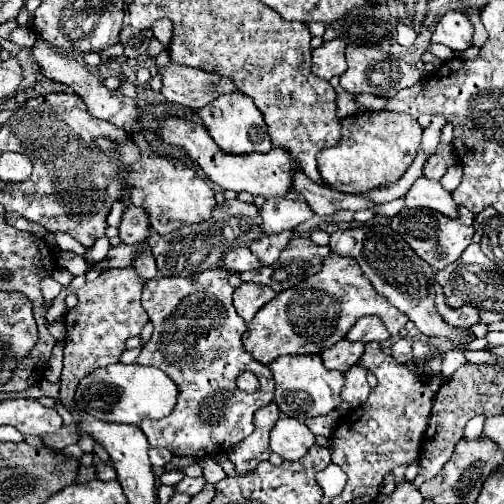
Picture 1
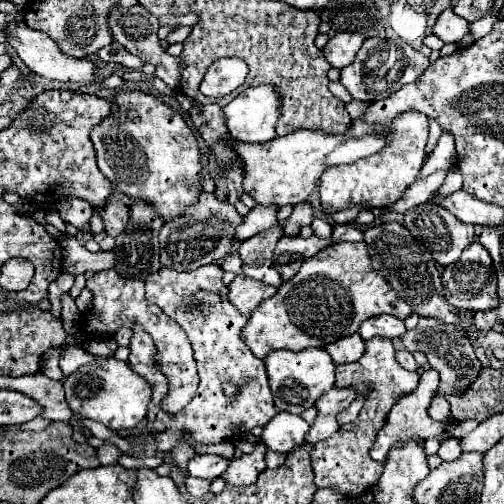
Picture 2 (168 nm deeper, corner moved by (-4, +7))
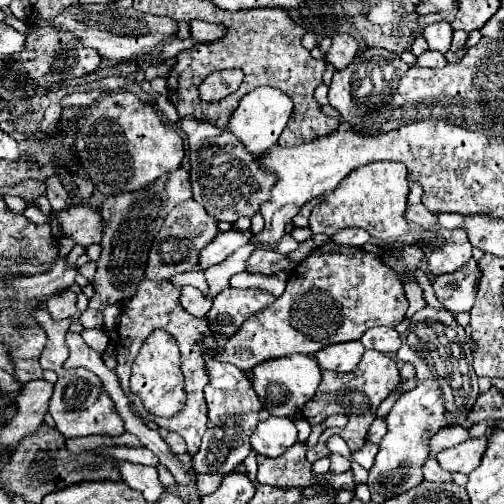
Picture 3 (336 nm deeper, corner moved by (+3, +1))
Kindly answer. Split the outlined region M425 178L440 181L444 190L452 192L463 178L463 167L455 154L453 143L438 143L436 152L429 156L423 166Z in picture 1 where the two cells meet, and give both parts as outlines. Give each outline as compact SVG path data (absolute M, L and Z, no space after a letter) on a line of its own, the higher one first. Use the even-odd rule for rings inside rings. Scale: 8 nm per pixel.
M442 141L438 143L436 152L429 156L423 166L425 178L438 180L444 176L446 169L457 164L458 158L455 154L453 143L444 144Z
M457 161L446 169L444 176L440 179L440 184L444 187L444 190L452 192L457 186L460 185L460 181L463 178L463 167L461 162Z

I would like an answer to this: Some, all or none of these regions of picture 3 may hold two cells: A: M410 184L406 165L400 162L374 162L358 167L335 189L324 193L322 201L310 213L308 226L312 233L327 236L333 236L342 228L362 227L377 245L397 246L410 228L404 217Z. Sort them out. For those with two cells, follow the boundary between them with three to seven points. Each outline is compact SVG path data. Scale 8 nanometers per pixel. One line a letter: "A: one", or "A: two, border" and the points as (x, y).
A: one

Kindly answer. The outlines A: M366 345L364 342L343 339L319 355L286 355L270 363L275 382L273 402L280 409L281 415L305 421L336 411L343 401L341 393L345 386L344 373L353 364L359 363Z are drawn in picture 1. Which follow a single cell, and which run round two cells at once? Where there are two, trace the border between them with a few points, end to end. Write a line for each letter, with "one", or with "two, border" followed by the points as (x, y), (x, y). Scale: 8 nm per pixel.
A: two, border (319, 355), (328, 368), (337, 369), (343, 373)

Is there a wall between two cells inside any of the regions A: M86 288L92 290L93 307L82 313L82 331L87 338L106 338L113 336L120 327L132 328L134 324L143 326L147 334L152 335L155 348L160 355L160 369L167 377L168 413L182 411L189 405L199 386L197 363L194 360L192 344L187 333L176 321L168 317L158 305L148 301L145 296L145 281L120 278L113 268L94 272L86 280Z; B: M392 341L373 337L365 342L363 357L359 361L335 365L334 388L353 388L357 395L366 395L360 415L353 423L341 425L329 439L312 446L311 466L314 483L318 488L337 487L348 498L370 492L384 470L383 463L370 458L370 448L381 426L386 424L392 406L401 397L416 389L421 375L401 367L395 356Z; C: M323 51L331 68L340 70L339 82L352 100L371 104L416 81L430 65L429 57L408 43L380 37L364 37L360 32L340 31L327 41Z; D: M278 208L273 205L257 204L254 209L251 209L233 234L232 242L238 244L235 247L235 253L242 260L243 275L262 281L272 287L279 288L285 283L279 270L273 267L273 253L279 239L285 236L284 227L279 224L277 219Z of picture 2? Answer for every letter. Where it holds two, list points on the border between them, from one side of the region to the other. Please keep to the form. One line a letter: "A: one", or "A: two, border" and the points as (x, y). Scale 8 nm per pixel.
A: one
B: one
C: two, border (366, 37), (359, 46), (353, 61), (341, 70)
D: two, border (278, 224), (273, 224), (265, 230), (237, 243)

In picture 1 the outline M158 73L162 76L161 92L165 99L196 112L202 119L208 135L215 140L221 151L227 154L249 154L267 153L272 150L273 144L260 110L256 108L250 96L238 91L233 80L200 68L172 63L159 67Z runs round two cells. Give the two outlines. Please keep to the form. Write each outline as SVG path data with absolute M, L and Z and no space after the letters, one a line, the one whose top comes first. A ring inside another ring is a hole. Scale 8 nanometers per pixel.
M170 63L159 67L158 73L162 76L161 92L165 99L186 106L191 112L197 112L223 94L238 91L227 76L200 68Z
M236 91L223 94L209 102L196 112L203 122L208 135L215 140L220 150L227 154L249 154L249 152L267 153L273 144L268 135L267 125L260 110L254 105L253 99L243 92Z

